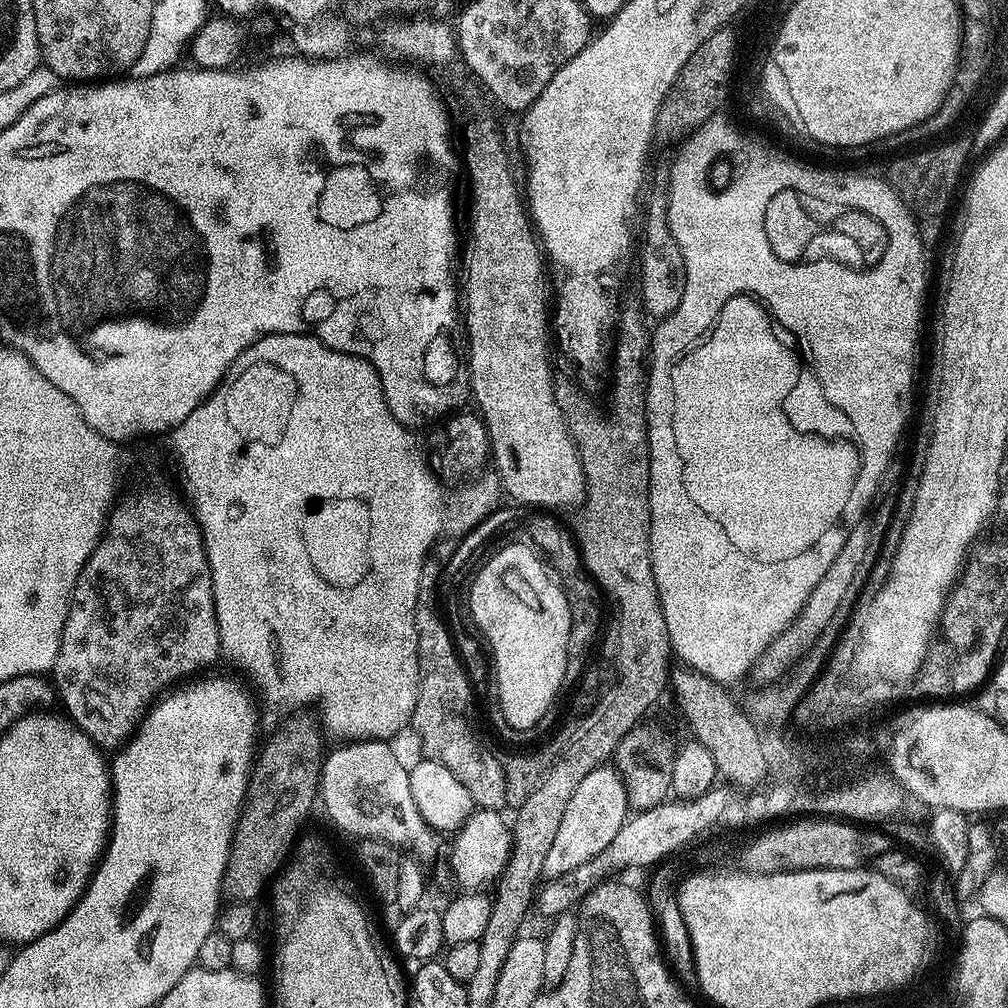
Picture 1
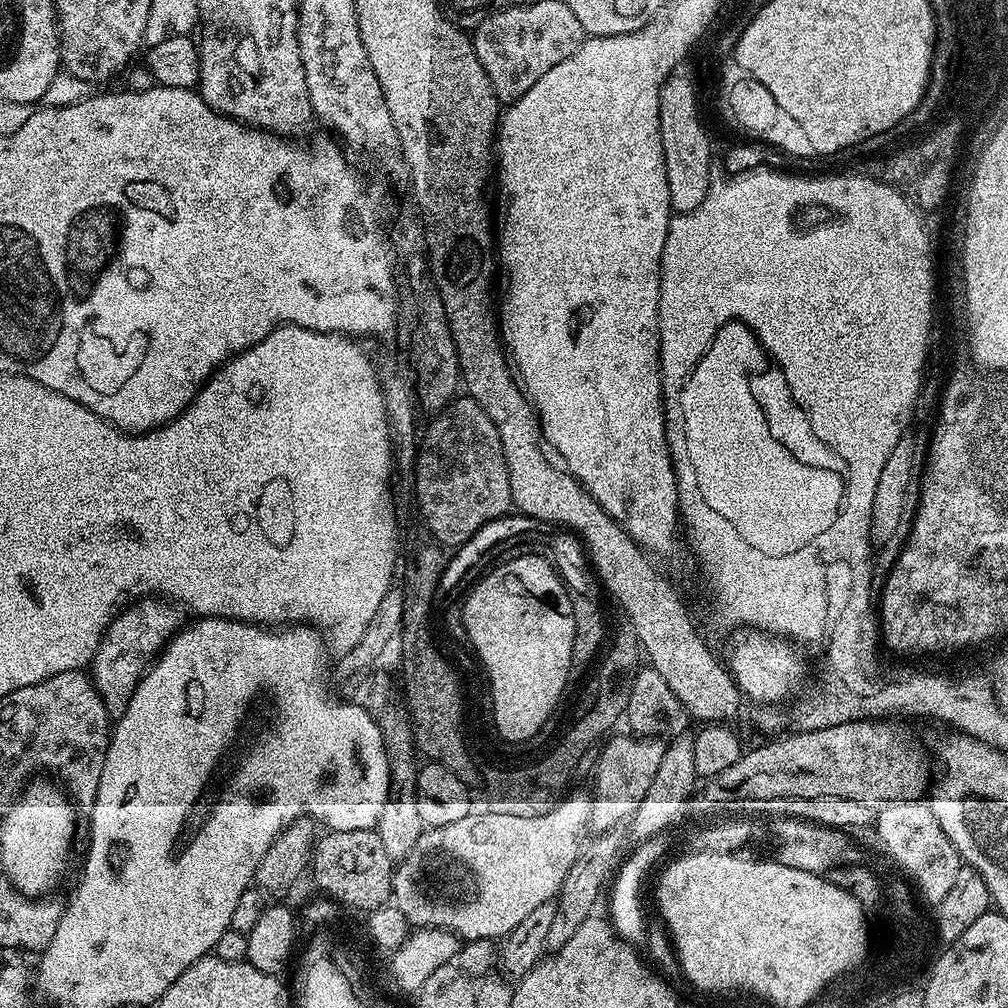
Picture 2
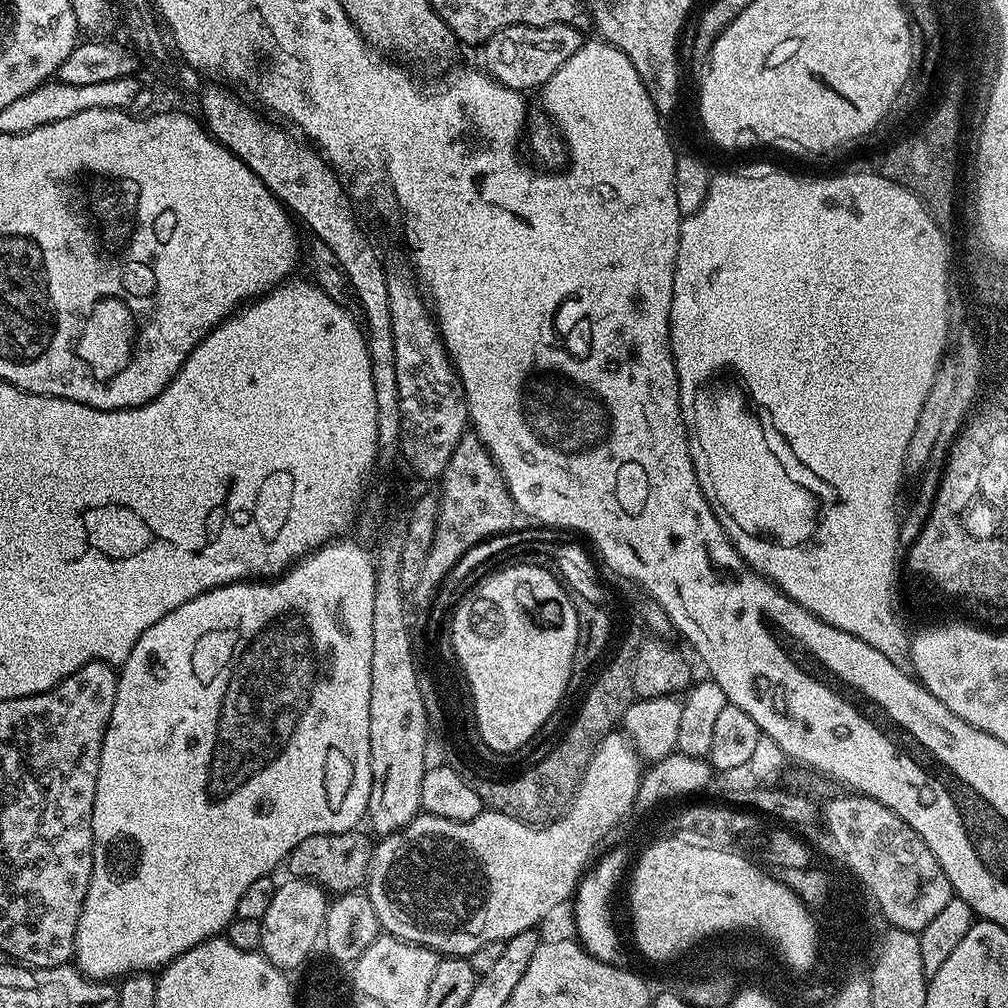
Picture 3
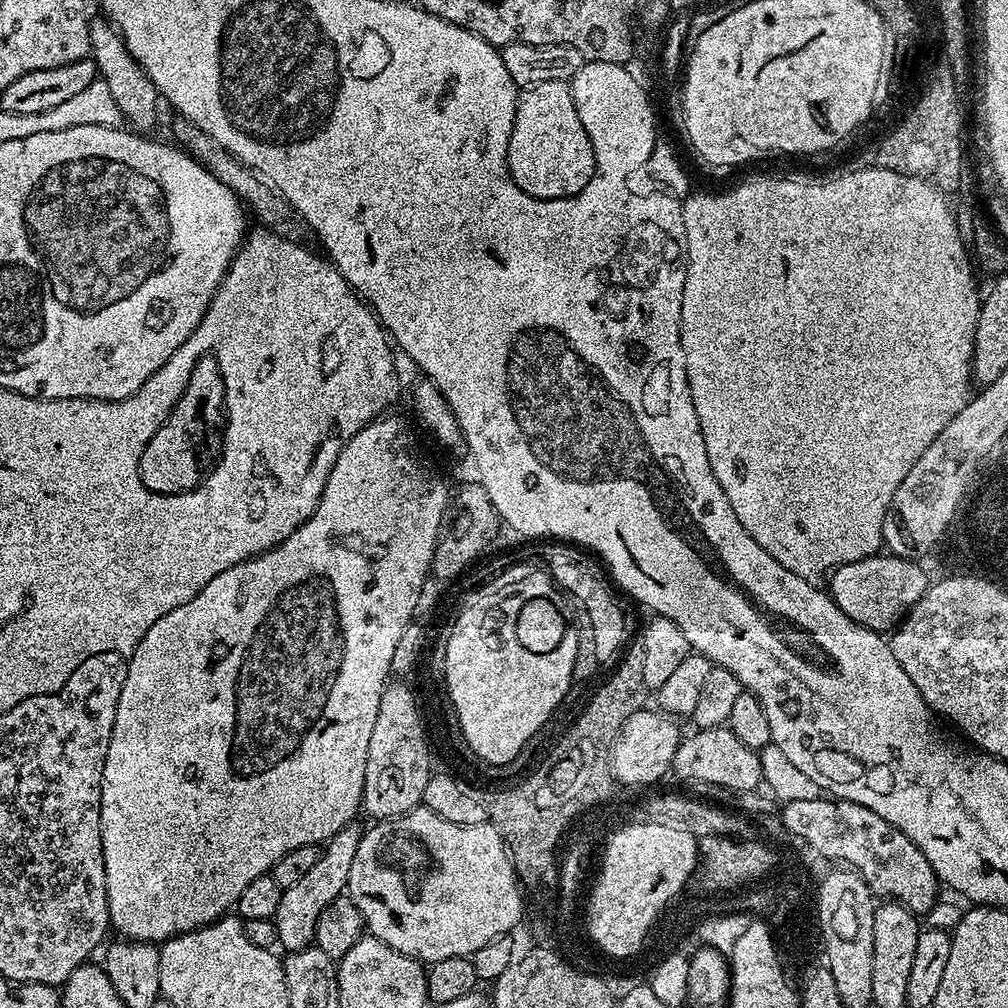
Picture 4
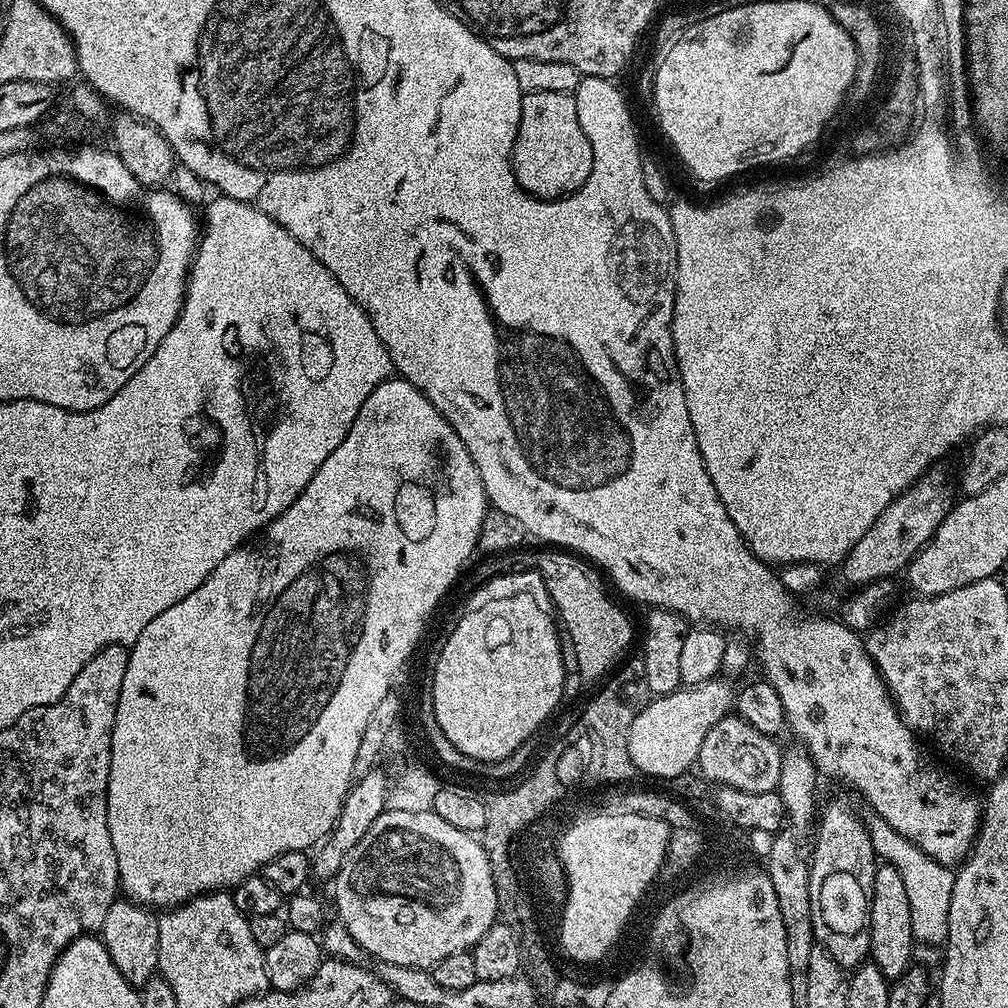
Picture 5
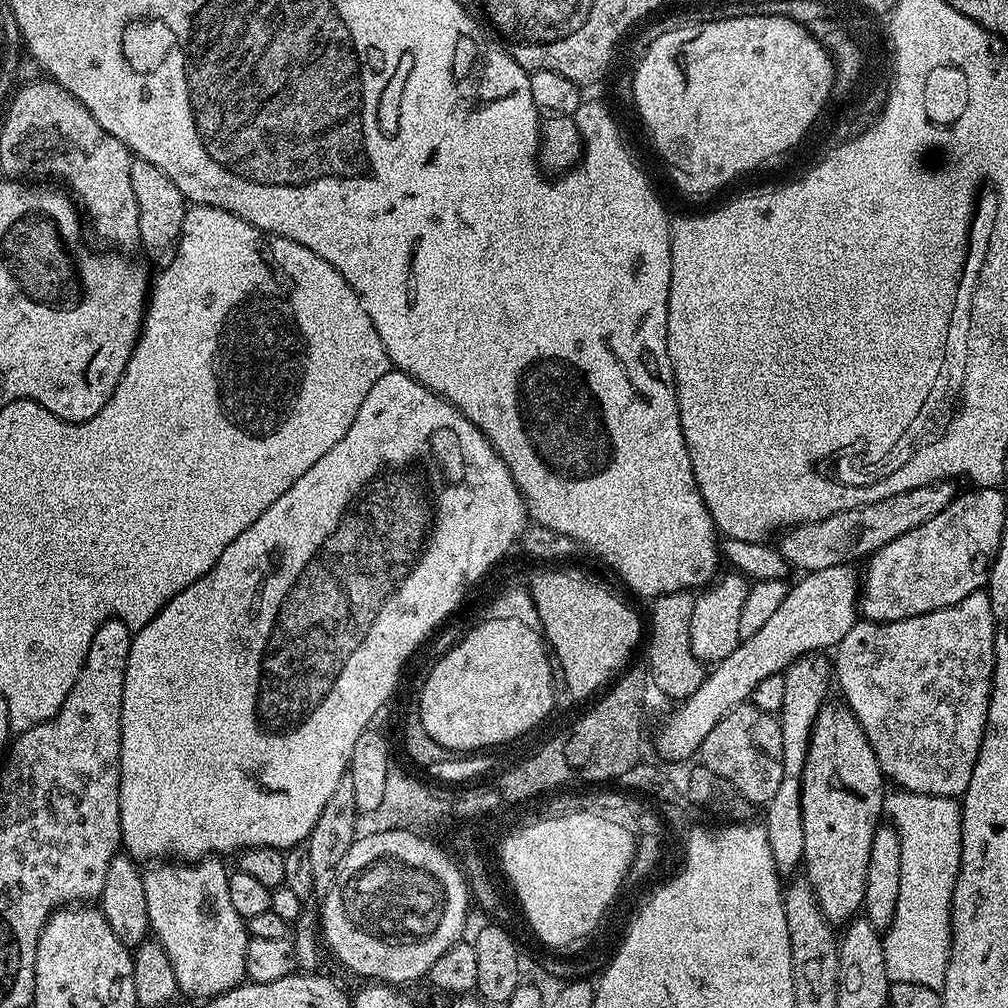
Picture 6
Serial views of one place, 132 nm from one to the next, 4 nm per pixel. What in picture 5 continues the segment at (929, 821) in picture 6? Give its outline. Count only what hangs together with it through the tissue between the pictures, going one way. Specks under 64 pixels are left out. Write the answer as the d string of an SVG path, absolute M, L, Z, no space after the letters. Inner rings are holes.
M869 811L867 815L863 817L864 825L879 859L892 864L898 870L898 874L902 874L906 894L910 897L910 926L913 941L920 943L921 940L924 944L943 945L948 939L950 894L954 894L956 881L953 869L930 858L930 854L922 851L917 844L898 834L898 830L894 830L894 826L886 822L886 818L873 811Z

